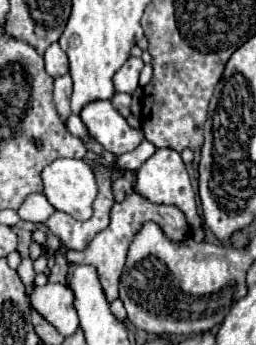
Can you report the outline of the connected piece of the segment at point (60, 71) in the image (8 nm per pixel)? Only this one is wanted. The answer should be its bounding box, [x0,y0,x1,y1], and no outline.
[45,43,69,77]

